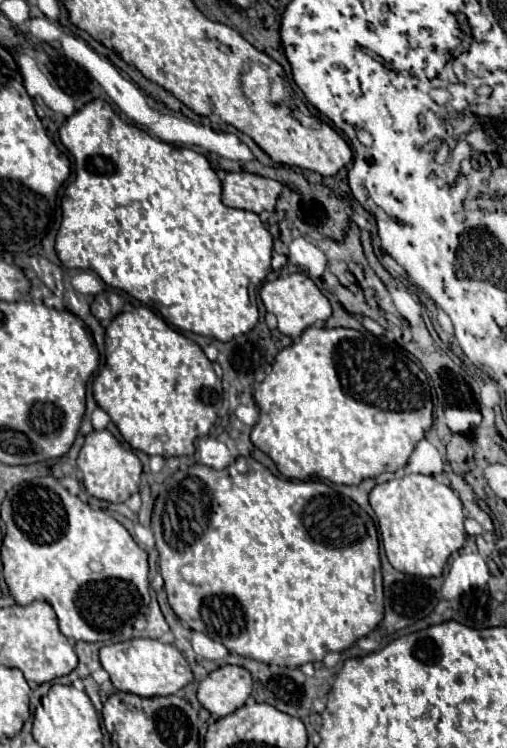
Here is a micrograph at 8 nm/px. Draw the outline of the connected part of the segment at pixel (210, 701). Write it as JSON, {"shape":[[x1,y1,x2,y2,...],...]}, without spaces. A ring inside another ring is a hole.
{"shape":[[222,666,210,672,198,686,198,702,218,720,248,700,252,692,252,676,242,666]]}

